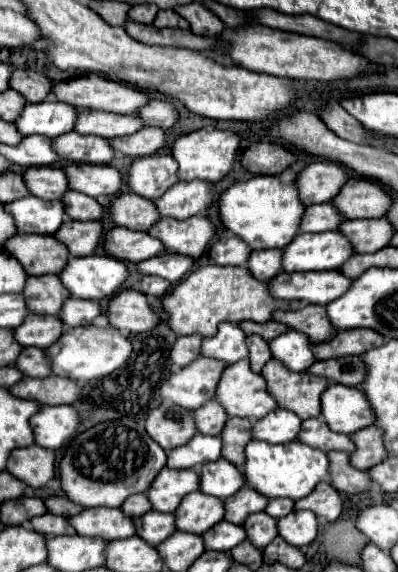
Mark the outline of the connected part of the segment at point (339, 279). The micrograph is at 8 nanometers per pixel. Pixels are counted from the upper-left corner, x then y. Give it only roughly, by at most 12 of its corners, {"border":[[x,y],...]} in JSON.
{"border":[[280,272],[272,294],[282,300],[322,304],[340,298],[352,278]]}

